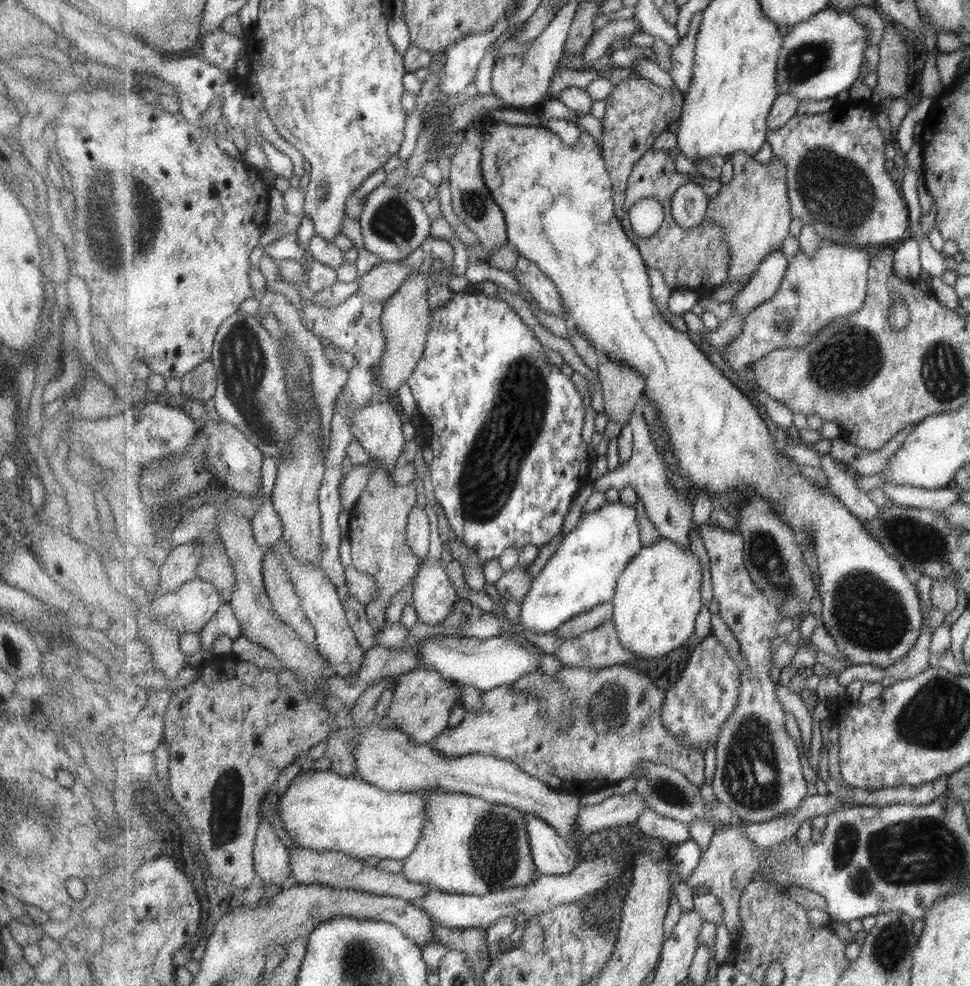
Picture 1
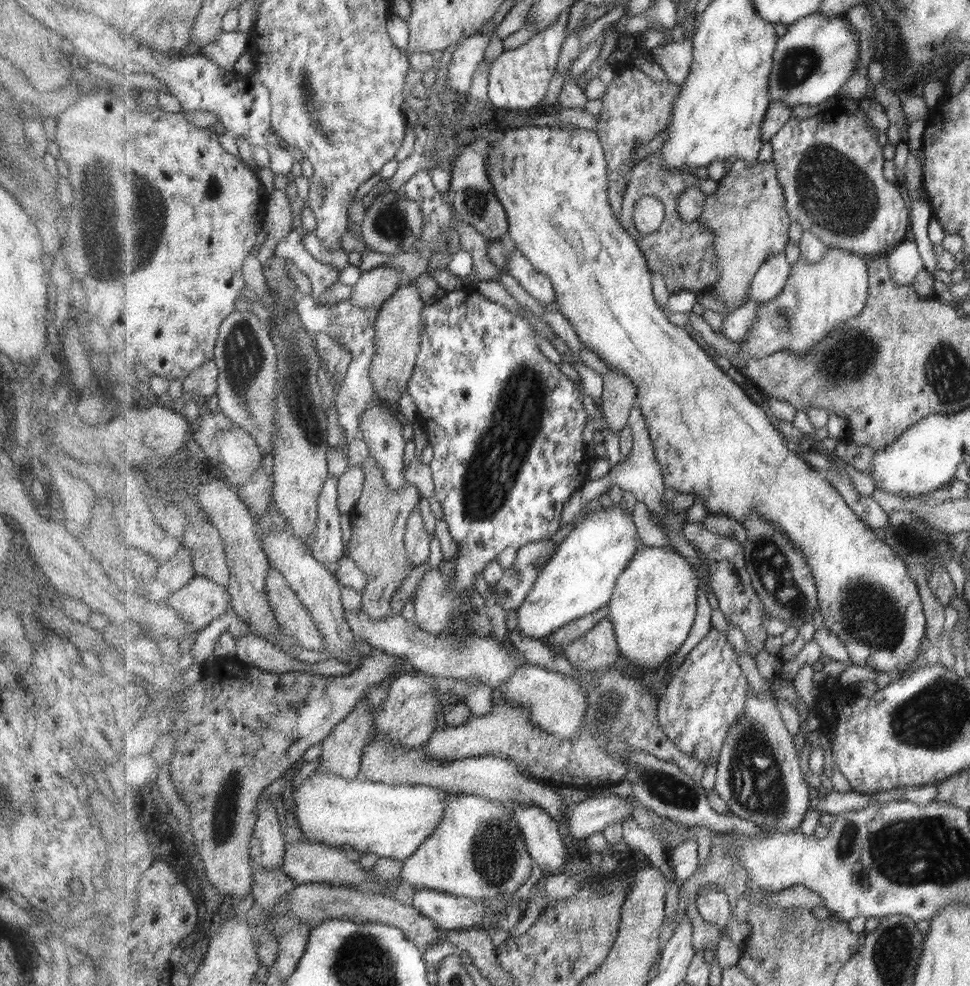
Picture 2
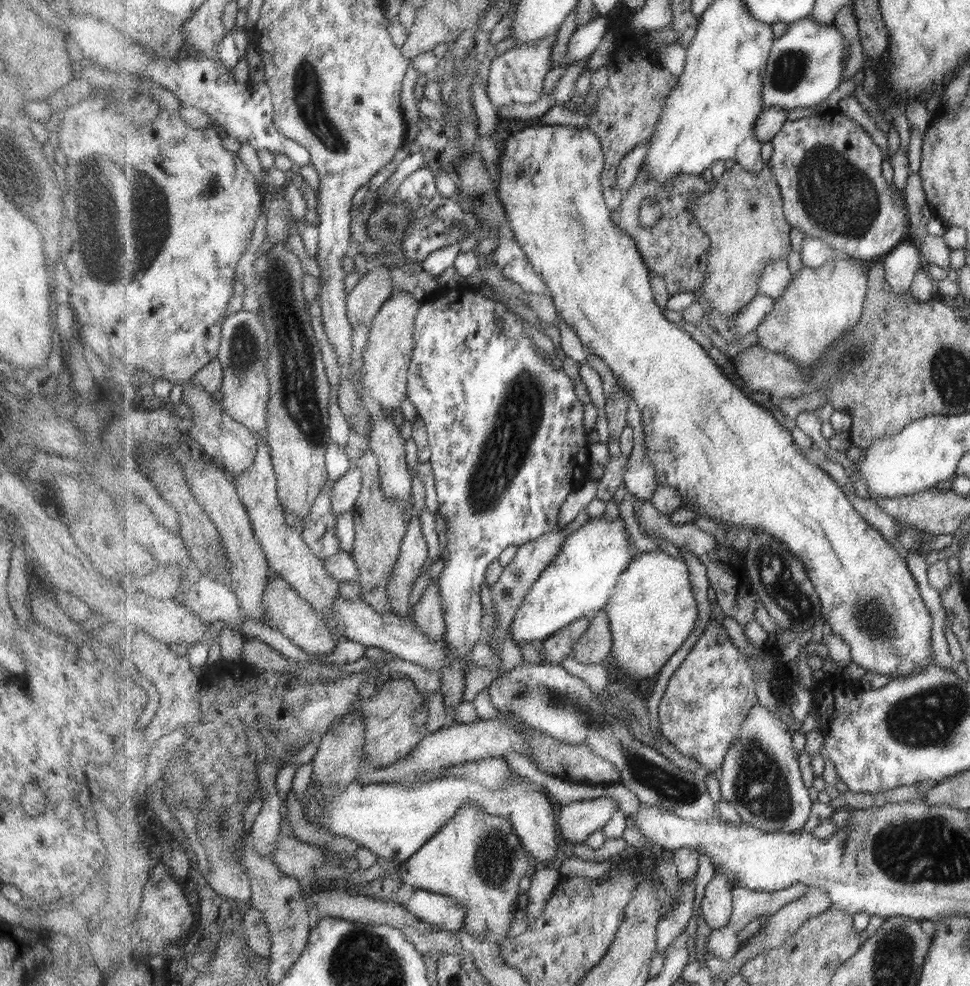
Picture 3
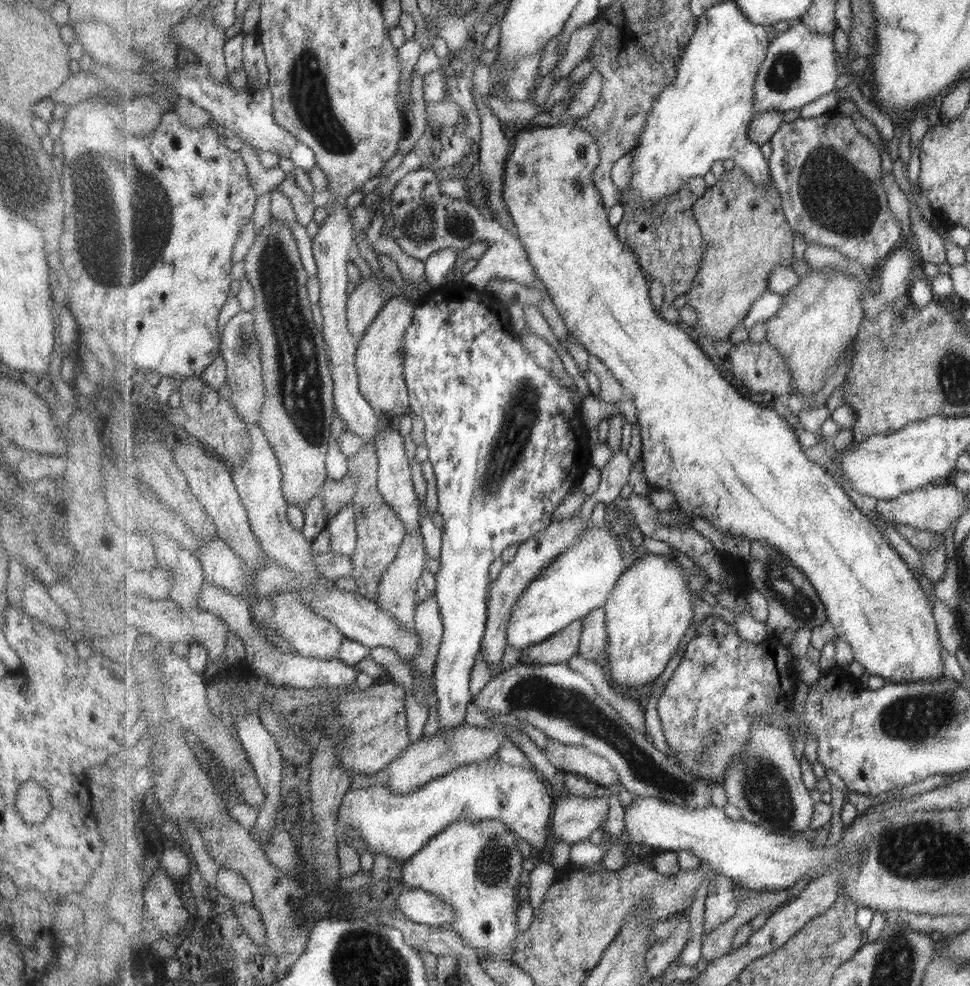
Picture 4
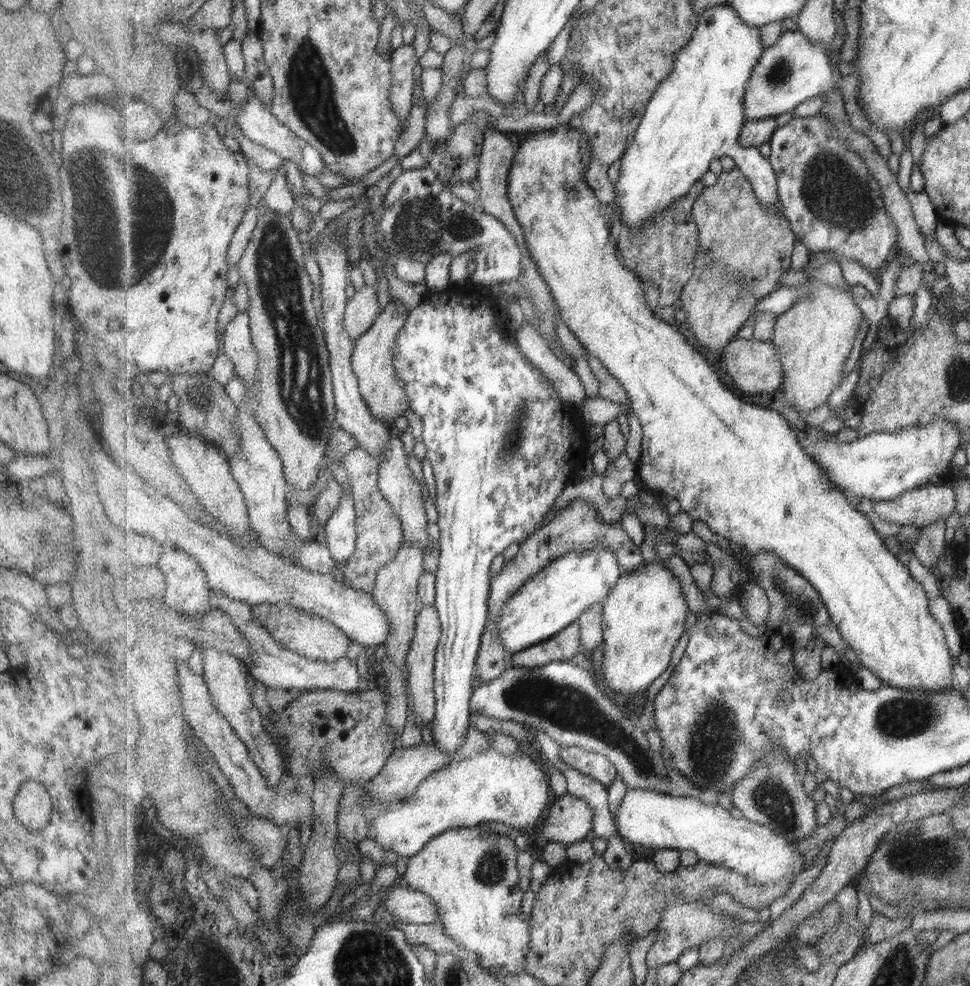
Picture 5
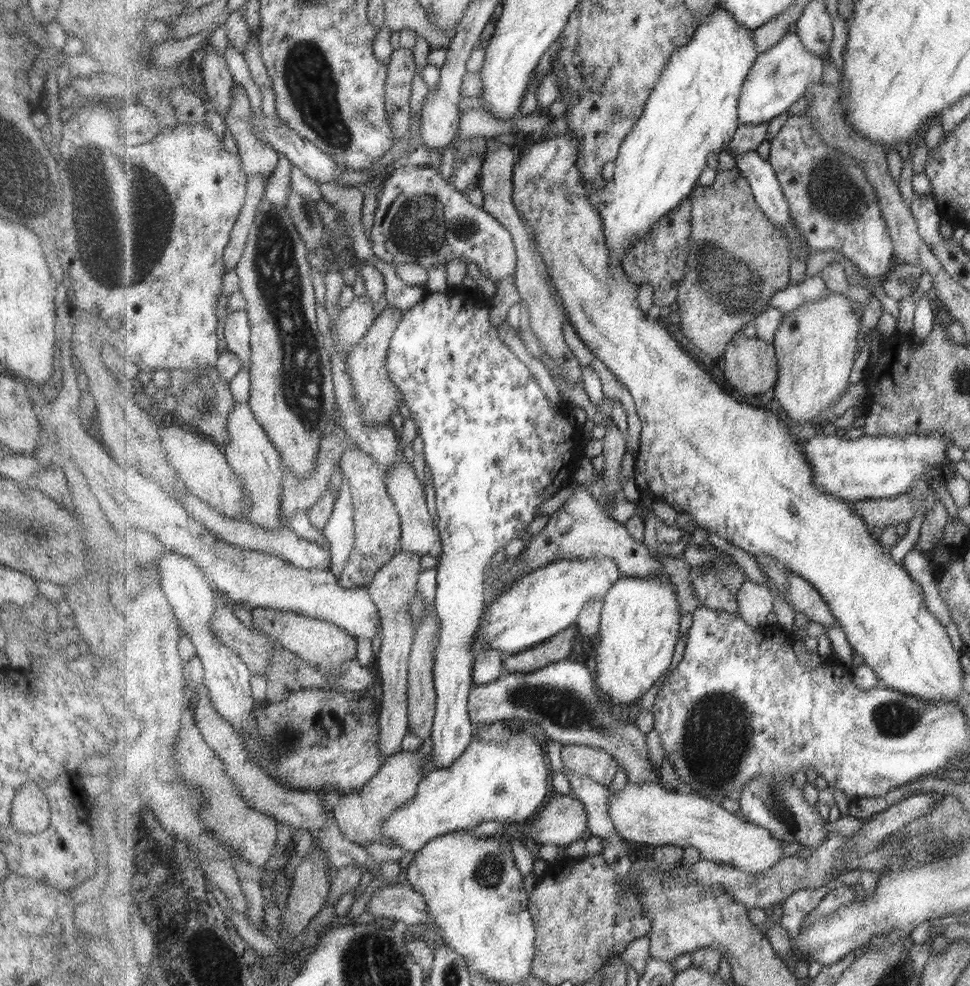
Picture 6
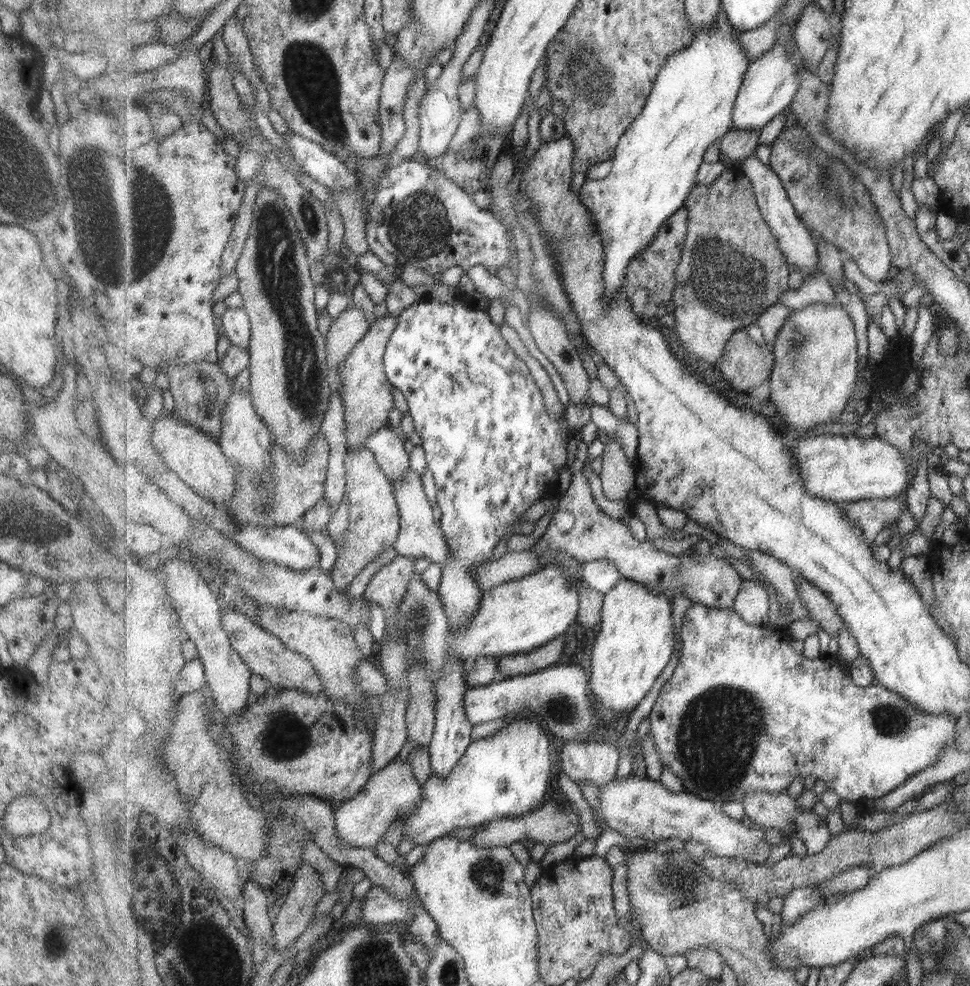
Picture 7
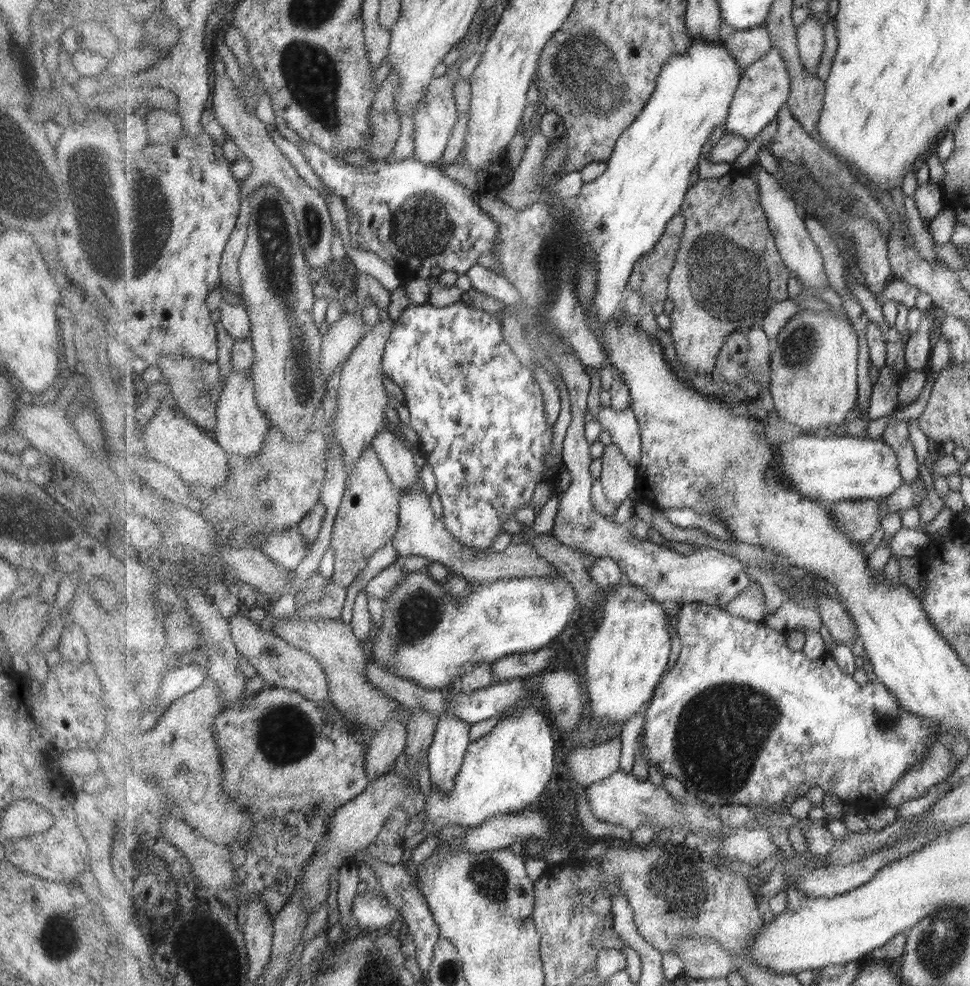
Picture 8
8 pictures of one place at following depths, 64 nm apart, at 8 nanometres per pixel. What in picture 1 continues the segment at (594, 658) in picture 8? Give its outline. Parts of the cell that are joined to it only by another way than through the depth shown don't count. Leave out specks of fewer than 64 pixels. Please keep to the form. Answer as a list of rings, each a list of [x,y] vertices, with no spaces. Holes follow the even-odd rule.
[[[665,537],[644,546],[620,576],[612,600],[612,620],[624,647],[649,660],[665,657],[667,652],[685,645],[695,634],[698,616],[702,613],[701,584],[701,560],[690,549]]]

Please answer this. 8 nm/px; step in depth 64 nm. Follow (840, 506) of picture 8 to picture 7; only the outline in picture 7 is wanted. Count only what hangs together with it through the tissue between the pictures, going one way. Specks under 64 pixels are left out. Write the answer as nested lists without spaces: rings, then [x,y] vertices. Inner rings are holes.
[[[897,497],[856,500],[840,505],[848,517],[863,529],[869,542],[877,538],[877,534],[887,526],[887,522],[896,522],[903,510],[907,510],[907,503]]]

